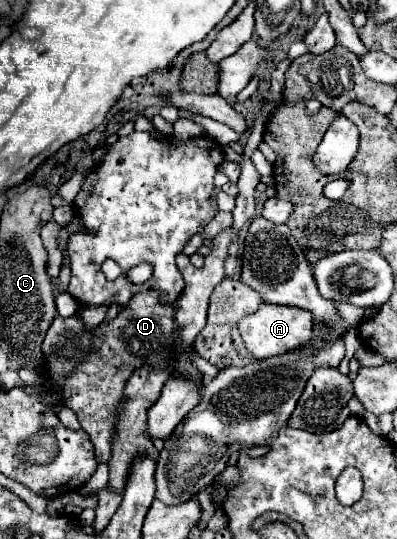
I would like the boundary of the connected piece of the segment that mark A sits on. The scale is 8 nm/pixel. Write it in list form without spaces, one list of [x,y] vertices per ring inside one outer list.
[[[262,304],[258,308],[258,312],[242,318],[238,328],[240,328],[242,340],[248,348],[248,352],[258,360],[266,360],[270,356],[282,356],[282,352],[292,352],[294,348],[300,348],[302,344],[310,342],[312,324],[314,324],[312,314],[302,310],[302,308]]]

